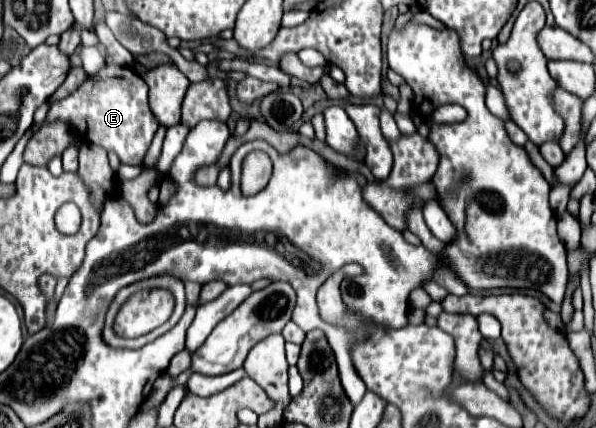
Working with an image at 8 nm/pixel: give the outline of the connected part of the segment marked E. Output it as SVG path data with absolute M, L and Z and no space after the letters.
M105 62L105 66L97 74L87 76L87 80L81 82L75 92L71 92L67 98L51 106L47 120L43 124L51 122L69 124L79 134L81 140L97 144L107 152L109 150L115 152L121 164L131 166L143 162L143 156L153 140L153 134L159 128L147 104L145 80L139 74L135 74L135 70L111 62Z

